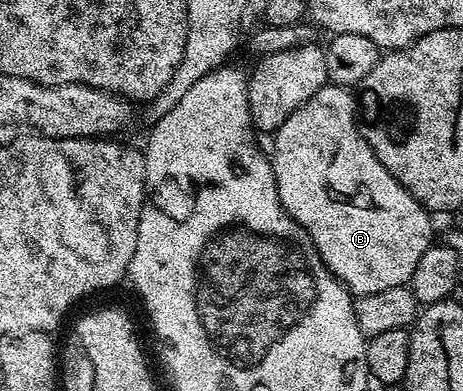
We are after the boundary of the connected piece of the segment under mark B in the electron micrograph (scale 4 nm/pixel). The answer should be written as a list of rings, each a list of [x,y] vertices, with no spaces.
[[[326,84],[318,92],[314,92],[314,96],[310,100],[306,100],[306,104],[302,104],[302,108],[298,108],[286,118],[284,123],[275,130],[274,138],[276,138],[276,143],[273,144],[272,150],[270,149],[270,161],[276,187],[278,188],[278,200],[285,212],[312,238],[312,243],[316,245],[316,250],[320,253],[320,259],[327,264],[328,271],[337,280],[343,282],[344,287],[356,296],[386,292],[386,288],[411,283],[414,268],[418,268],[418,260],[422,260],[422,256],[434,242],[432,222],[428,219],[431,217],[423,204],[406,188],[402,188],[398,184],[398,180],[394,180],[394,176],[390,176],[390,172],[386,172],[386,168],[378,160],[378,156],[374,156],[370,144],[364,138],[361,123],[358,121],[357,95],[349,87]]]

